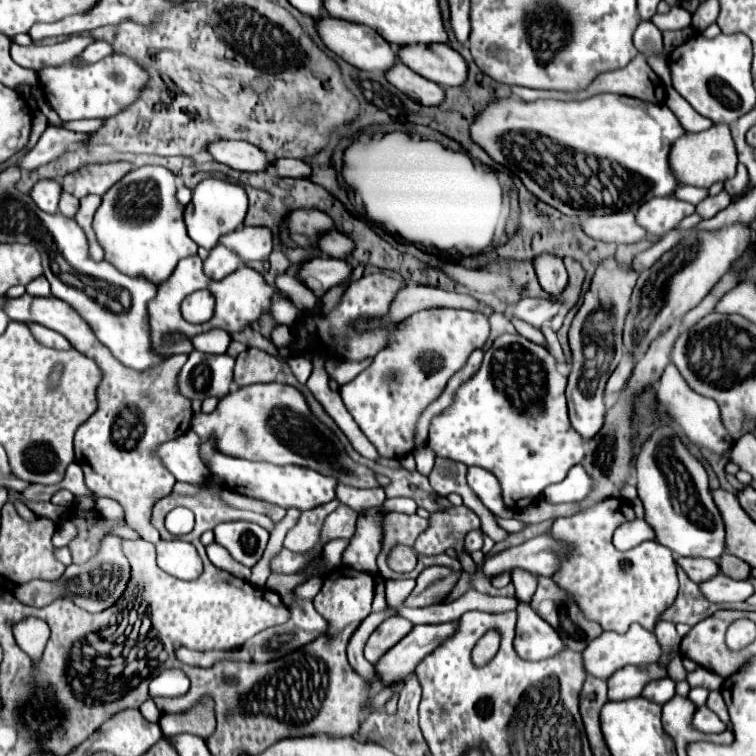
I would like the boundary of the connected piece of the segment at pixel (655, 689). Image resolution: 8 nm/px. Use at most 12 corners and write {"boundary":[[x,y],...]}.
{"boundary":[[670,677],[654,679],[642,697],[664,705],[676,695]]}

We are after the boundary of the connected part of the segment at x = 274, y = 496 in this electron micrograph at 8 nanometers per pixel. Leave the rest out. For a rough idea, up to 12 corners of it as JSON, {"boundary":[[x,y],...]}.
{"boundary":[[200,455],[228,489],[300,511],[336,497],[336,479],[296,465]]}

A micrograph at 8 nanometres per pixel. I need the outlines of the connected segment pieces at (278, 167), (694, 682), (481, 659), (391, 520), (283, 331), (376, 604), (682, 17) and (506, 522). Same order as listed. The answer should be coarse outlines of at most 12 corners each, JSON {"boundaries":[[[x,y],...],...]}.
{"boundaries":[[[276,159],[280,177],[308,177],[310,165],[300,159]],[[704,667],[688,673],[690,687],[720,689],[724,677]],[[488,633],[476,643],[472,661],[478,667],[494,659],[500,635]],[[404,513],[384,515],[384,535],[414,547],[428,519]],[[276,326],[271,341],[276,347],[286,346],[294,337],[292,327]],[[380,580],[375,588],[372,611],[380,612],[388,607],[385,583]],[[676,5],[666,15],[652,15],[660,31],[690,27],[690,13]],[[495,518],[498,525],[508,533],[521,531],[525,525],[514,518]]]}

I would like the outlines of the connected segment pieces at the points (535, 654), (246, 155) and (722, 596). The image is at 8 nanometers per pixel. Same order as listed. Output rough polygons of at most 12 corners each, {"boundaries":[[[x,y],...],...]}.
{"boundaries":[[[518,601],[514,649],[540,661],[564,649],[560,635]],[[246,141],[208,145],[214,161],[238,171],[272,169],[272,159]],[[716,575],[700,583],[712,603],[746,601],[752,583]]]}

